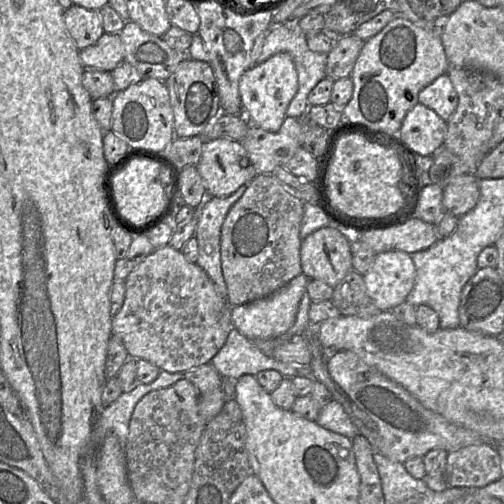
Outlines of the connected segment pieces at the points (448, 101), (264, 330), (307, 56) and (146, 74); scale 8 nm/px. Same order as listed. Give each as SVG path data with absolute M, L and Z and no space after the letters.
M445 73L419 92L418 102L448 121L457 108L458 95L449 76Z
M301 273L265 298L231 307L234 328L249 340L270 339L285 334L295 322L300 301L307 292L308 281L309 278Z
M297 22L294 24L274 25L271 27L265 36L262 52L256 60L255 65L261 64L271 56L281 52L291 56L298 74L298 91L286 110L286 117L298 118L304 115L310 107L308 95L311 90L326 77L328 54L316 53L309 49L306 34L298 27Z
M124 21L124 27L119 34L124 48L124 61L133 65L143 79L156 78L165 81L186 57L186 53L172 49L161 37L147 33L132 21Z

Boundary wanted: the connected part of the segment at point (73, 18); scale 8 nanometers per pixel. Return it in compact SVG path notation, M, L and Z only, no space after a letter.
M73 4L64 9L64 22L79 50L95 44L104 33L101 16L96 10Z

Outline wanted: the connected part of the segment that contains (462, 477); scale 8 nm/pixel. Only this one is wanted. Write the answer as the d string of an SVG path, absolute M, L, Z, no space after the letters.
M474 444L448 452L444 478L450 487L482 488L502 476L501 459L492 444Z

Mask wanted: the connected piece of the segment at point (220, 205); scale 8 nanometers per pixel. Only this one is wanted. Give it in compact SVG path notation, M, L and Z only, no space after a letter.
M242 185L227 197L207 197L200 209L197 209L195 237L198 241L198 259L195 263L208 274L216 291L225 300L227 287L221 266L221 228L230 208L243 195L247 185Z

